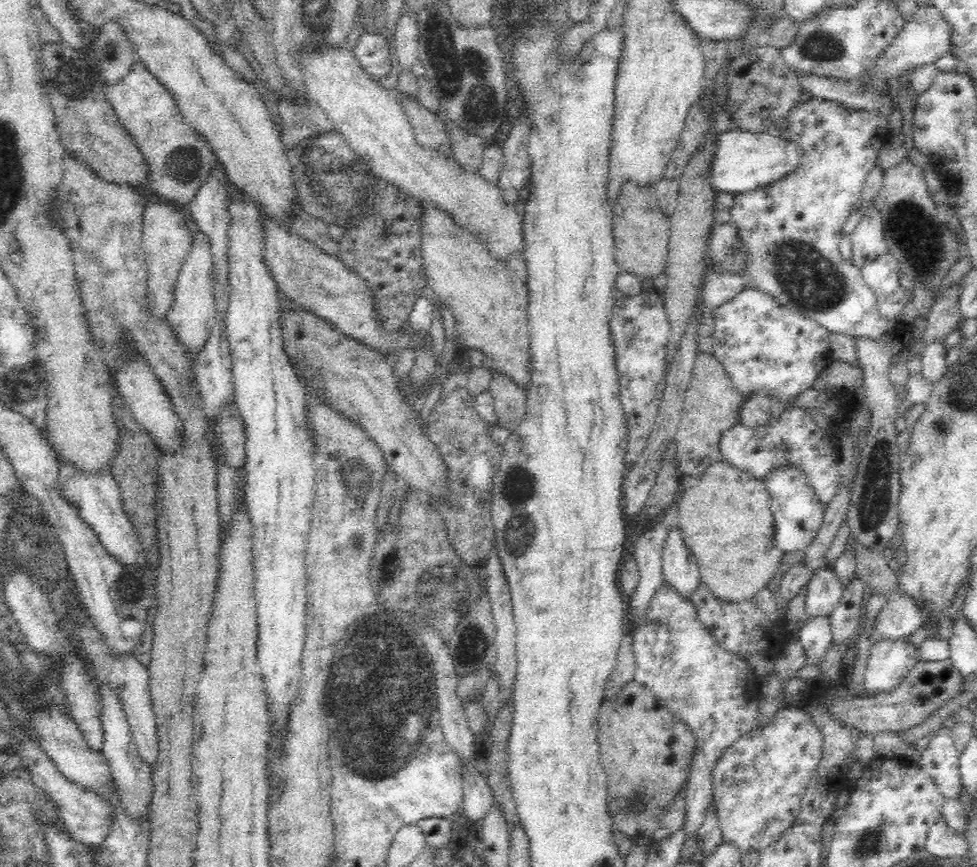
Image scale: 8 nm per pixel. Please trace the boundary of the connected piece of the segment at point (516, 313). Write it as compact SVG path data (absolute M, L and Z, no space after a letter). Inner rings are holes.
M421 209L423 214L421 254L426 271L426 284L433 289L439 301L445 304L455 316L457 345L462 349L480 349L487 356L489 364L506 375L522 393L527 396L532 384L534 370L532 333L529 313L532 304L530 273L522 259L514 259L510 268L503 268L472 237L468 231L457 227L442 211Z

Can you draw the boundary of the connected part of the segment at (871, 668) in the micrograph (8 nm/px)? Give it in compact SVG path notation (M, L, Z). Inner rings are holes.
M903 638L872 645L864 671L864 696L877 697L898 688L918 663L917 650Z

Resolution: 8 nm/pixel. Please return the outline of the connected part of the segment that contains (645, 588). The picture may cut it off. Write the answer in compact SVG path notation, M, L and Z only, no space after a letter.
M651 525L650 528L635 542L634 559L638 566L638 582L634 586L634 590L629 594L628 602L624 603L624 632L628 635L633 634L641 629L645 624L648 624L648 613L651 609L652 601L656 597L656 592L659 591L660 586L666 582L663 573L663 552L667 542L667 531L665 527L660 525Z

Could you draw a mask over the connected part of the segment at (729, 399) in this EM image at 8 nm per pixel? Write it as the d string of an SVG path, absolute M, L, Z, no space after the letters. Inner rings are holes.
M697 353L684 390L681 418L677 424L677 466L685 480L695 479L712 462L723 458L720 441L723 432L741 422L745 398L733 386L722 365L713 355Z

